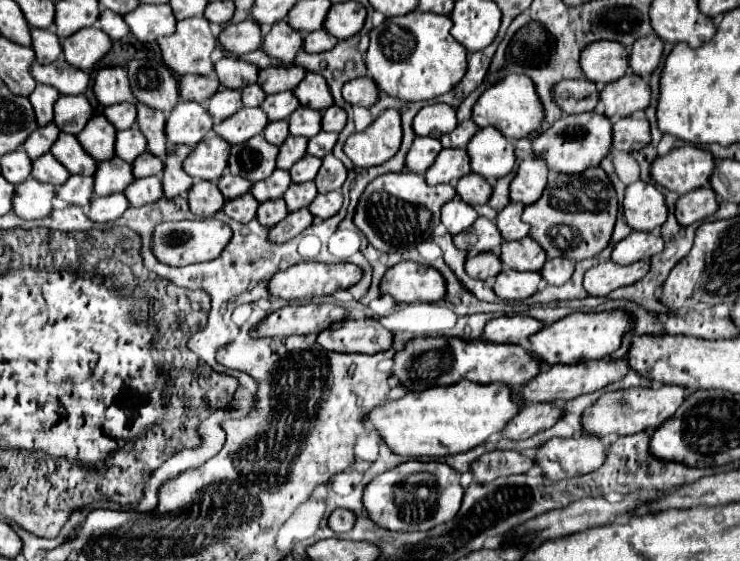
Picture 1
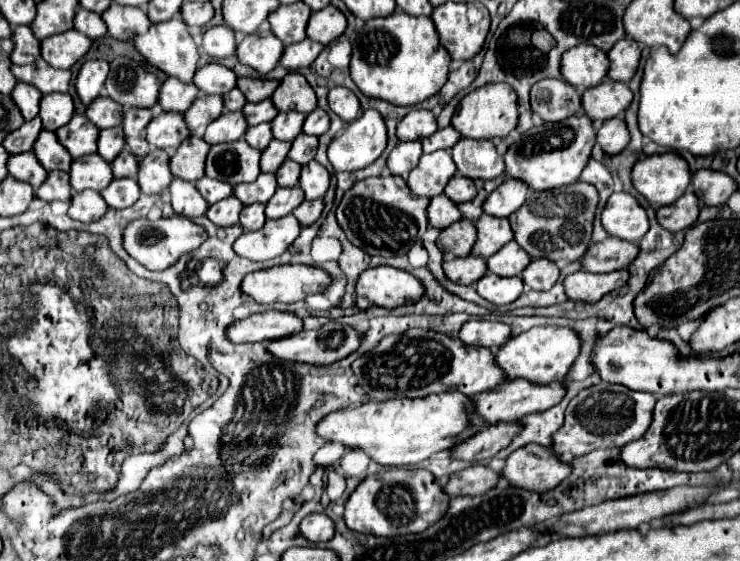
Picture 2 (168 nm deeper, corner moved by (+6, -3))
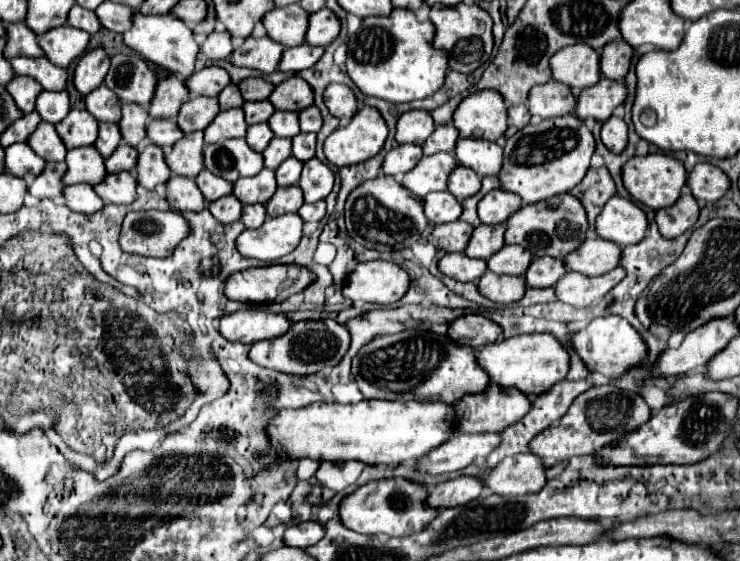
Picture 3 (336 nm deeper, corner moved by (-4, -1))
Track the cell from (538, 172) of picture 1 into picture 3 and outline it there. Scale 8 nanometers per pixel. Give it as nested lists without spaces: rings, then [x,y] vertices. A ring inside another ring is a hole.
[[[496,188],[480,200],[478,216],[484,224],[500,224],[506,222],[506,218],[510,218],[514,210],[520,210],[520,206],[522,198],[518,198],[518,194],[510,194],[508,190]]]

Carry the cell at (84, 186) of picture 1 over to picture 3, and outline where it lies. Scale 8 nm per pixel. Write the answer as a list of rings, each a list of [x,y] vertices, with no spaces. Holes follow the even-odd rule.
[[[48,162],[44,172],[34,180],[30,186],[30,194],[36,198],[56,198],[64,194],[64,182],[62,174],[66,174],[66,164],[64,162]]]

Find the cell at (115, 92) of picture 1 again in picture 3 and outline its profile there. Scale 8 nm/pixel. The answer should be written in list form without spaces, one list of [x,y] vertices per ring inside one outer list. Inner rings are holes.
[[[94,48],[92,52],[84,54],[78,60],[76,72],[74,72],[74,86],[80,94],[90,94],[90,90],[96,90],[104,84],[106,70],[110,70],[110,58],[102,48]]]

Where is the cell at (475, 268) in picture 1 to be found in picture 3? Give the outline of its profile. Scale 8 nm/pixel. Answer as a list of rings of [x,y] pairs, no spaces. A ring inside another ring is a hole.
[[[442,254],[438,260],[438,268],[442,274],[460,280],[460,282],[476,282],[486,272],[486,260],[474,260],[466,254]]]

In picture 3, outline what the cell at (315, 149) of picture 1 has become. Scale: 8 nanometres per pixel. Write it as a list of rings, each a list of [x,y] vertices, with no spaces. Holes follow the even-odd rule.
[[[298,134],[298,138],[292,140],[292,154],[300,160],[306,162],[310,158],[314,158],[314,150],[316,150],[316,134]]]

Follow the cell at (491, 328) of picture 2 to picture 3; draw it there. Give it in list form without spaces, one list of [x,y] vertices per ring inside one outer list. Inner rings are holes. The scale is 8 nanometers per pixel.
[[[464,314],[450,322],[450,338],[462,346],[482,348],[502,336],[502,328],[482,314]]]

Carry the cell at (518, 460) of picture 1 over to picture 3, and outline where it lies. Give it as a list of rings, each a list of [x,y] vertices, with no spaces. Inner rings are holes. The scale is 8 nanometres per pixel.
[[[458,476],[458,478],[432,486],[430,494],[428,494],[428,504],[434,508],[466,506],[468,502],[476,500],[484,488],[486,488],[486,484],[482,478]]]

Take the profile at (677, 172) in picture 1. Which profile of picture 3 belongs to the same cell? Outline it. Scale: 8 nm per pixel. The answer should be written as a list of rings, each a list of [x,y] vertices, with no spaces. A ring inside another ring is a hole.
[[[646,154],[646,156],[634,156],[626,166],[622,168],[622,180],[626,190],[642,204],[660,210],[676,202],[682,188],[686,186],[686,168],[684,162],[668,156],[668,154]]]

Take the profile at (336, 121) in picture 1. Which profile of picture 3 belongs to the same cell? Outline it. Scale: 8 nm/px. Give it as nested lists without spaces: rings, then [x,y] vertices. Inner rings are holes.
[[[310,106],[300,112],[300,128],[302,132],[318,132],[322,128],[322,116],[316,106]]]

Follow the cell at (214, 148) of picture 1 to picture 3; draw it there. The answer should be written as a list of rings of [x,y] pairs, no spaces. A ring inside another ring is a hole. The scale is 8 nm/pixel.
[[[190,132],[184,134],[184,138],[174,144],[174,148],[166,154],[166,162],[174,174],[196,178],[204,170],[202,150],[204,150],[204,132]]]

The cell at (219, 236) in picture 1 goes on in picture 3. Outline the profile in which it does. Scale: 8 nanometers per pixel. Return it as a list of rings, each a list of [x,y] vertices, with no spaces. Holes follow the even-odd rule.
[[[130,212],[124,218],[122,232],[120,232],[120,246],[124,252],[140,254],[140,256],[154,256],[154,258],[168,258],[178,242],[182,242],[190,234],[190,226],[180,212]]]

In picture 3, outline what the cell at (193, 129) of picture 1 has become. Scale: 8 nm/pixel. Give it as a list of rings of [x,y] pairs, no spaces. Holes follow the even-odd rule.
[[[170,118],[150,120],[146,134],[154,144],[162,146],[165,153],[172,149],[174,142],[178,142],[182,138],[182,130],[178,130],[176,120],[170,120]]]

